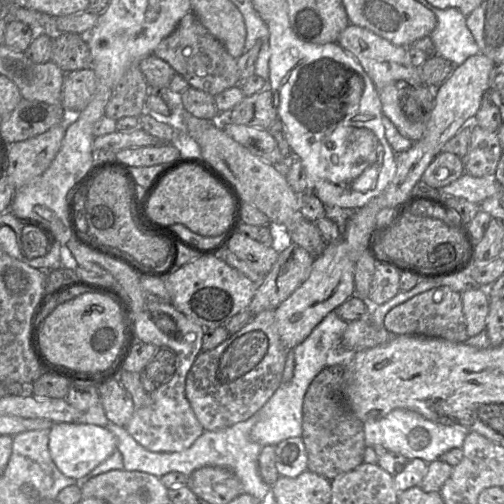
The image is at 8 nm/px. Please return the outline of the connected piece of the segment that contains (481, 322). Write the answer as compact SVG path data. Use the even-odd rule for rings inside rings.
M478 287L461 293L463 313L468 337L475 336L486 328L490 299L487 288Z

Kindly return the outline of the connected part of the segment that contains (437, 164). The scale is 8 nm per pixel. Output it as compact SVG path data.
M440 152L426 168L422 181L433 188L440 189L456 181L464 173L461 158L453 153Z

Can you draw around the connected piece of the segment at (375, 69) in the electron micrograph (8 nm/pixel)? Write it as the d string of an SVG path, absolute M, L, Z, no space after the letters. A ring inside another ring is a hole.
M349 24L339 35L337 43L359 62L377 91L398 81L406 81L412 86L423 85L419 68L411 63L407 47L395 45L374 32L353 24Z

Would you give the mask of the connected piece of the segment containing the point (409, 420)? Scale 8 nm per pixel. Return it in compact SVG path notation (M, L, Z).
M403 408L394 409L379 420L367 420L363 424L366 447L380 444L387 451L402 454L408 461L420 458L428 464L450 449L461 448L466 435L470 432L462 425L433 422L415 411Z

